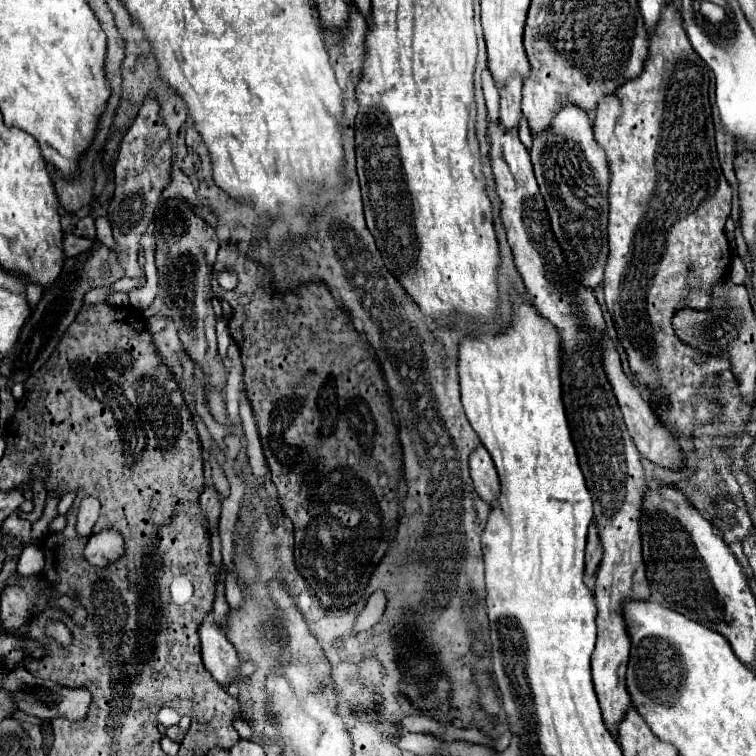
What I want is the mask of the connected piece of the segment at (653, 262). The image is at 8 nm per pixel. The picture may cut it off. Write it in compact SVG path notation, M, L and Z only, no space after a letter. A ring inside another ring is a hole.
M670 5L668 9L664 9L664 17L660 17L660 25L656 25L656 33L652 33L650 37L650 47L648 47L648 57L644 63L644 69L638 77L634 77L632 81L626 81L624 85L620 85L620 89L616 89L616 93L606 95L598 101L596 107L596 119L594 119L594 135L596 141L600 143L600 147L606 151L608 155L608 163L610 163L610 221L608 221L608 241L610 241L610 257L606 263L606 271L604 271L604 295L606 295L606 305L608 311L612 315L612 321L616 325L620 343L626 349L628 361L630 361L630 369L636 375L636 379L640 381L642 387L646 387L652 395L650 395L650 405L654 409L654 413L660 417L660 421L672 429L676 435L690 435L690 431L696 431L698 427L706 425L710 421L712 415L720 413L720 405L712 403L706 395L710 393L710 375L718 375L720 371L730 369L730 361L722 359L722 357L708 357L706 353L700 353L696 349L692 349L690 345L682 343L674 329L672 329L672 317L676 313L676 309L680 305L688 305L692 309L704 311L710 305L710 287L724 277L724 273L728 273L730 267L730 247L728 247L728 239L724 235L724 225L726 219L730 215L730 199L732 199L732 189L722 173L722 167L718 163L718 153L716 153L716 141L714 141L714 123L712 123L712 107L710 107L710 99L708 99L708 83L710 83L710 69L708 65L704 65L704 61L700 61L700 55L692 49L686 31L682 27L682 17L680 11ZM696 357L700 357L704 363L696 363Z

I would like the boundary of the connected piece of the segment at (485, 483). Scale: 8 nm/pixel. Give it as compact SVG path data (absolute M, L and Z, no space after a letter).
M478 445L472 451L470 457L470 477L474 481L474 489L476 493L490 505L496 501L500 483L498 483L498 473L494 467L494 461L490 457L490 453L486 451L484 445Z

